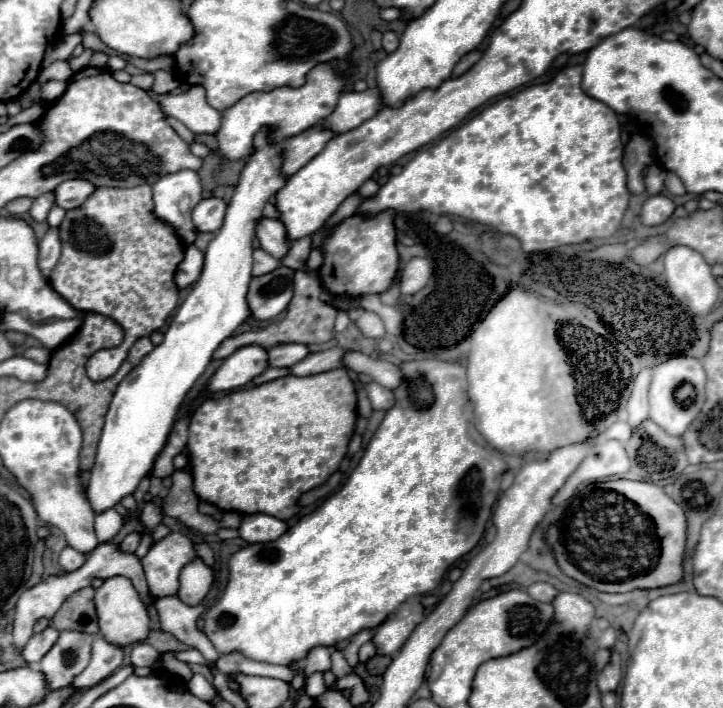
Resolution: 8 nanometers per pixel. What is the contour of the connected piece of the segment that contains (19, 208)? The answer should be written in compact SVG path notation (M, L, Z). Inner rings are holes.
M23 197L23 199L15 199L15 201L7 203L7 205L5 205L5 209L7 209L11 215L21 215L21 213L27 213L27 211L29 211L31 203L33 203L33 199Z

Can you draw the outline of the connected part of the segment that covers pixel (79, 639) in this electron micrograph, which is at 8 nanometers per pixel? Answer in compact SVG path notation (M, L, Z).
M63 631L59 635L53 649L39 663L47 691L57 691L73 683L89 663L91 643L93 635L77 635L77 631Z

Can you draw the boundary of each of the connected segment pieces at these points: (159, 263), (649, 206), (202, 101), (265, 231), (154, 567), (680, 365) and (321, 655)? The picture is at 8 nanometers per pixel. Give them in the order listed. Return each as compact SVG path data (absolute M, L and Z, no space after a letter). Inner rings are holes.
M137 185L137 187L99 187L83 205L69 209L65 219L61 221L61 257L53 267L49 281L51 287L69 301L79 311L93 311L115 319L125 329L125 339L119 347L103 349L93 353L87 363L87 375L93 381L109 379L125 361L133 343L141 337L149 337L153 331L161 329L179 301L179 289L173 281L177 265L183 261L185 243L177 237L175 229L157 219L153 213L153 197L151 185Z
M653 195L643 203L641 223L643 225L661 225L671 217L673 209L675 209L675 205L673 205L673 201L669 197Z
M193 85L187 93L179 95L153 95L153 99L167 115L185 123L193 133L217 133L221 113L207 103L201 85Z
M261 219L257 225L257 239L261 249L265 249L275 259L283 259L291 247L285 225L279 219Z
M171 533L165 539L157 541L141 561L151 595L177 595L179 571L195 557L197 553L193 543L181 533Z
M683 355L671 357L653 369L653 379L649 387L649 419L655 421L661 429L665 429L669 435L677 435L677 437L683 435L687 427L693 423L693 419L697 417L697 413L701 411L703 403L705 403L705 369L699 359L689 359ZM681 383L691 383L697 391L697 397L691 407L681 407L675 403L673 393Z
M315 647L313 651L309 651L303 665L305 665L305 677L309 677L315 671L331 669L331 649L329 647Z

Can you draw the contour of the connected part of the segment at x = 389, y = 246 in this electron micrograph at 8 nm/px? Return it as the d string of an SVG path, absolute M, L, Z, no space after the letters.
M353 215L335 227L335 231L323 241L327 263L321 265L319 275L325 289L335 295L351 297L365 293L383 293L389 289L399 269L393 217L395 215L377 215L377 219L357 219L357 215Z

